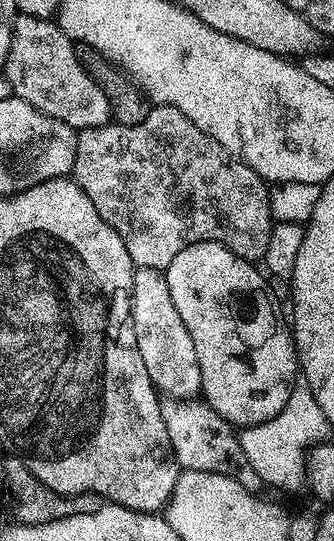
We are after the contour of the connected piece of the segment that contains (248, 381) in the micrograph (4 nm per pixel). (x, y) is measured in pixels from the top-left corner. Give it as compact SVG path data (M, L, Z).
M200 242L183 248L163 272L167 288L171 288L171 300L187 332L191 332L191 344L195 344L204 401L234 428L263 424L271 416L279 416L299 382L297 347L293 345L290 327L265 291L266 275L257 269L254 263L235 256L235 252L219 242Z

